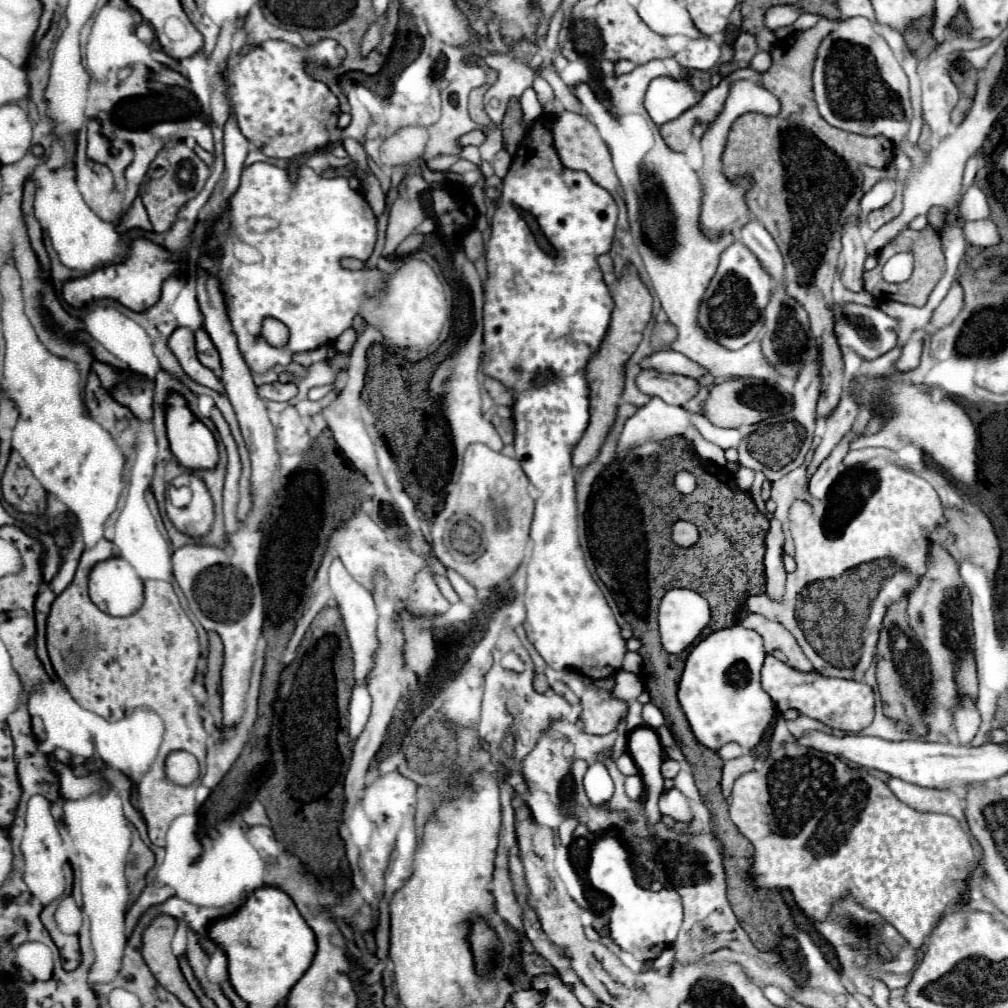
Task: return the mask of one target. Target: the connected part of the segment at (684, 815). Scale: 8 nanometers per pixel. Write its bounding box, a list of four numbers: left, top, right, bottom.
[659,789,693,825]

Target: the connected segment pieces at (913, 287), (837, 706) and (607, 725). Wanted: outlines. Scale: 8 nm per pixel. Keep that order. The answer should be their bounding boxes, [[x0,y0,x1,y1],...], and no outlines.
[[863,225,945,307],[761,655,875,733],[581,679,627,735]]

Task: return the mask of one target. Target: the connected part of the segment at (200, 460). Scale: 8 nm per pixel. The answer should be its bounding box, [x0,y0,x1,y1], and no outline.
[167,393,217,469]

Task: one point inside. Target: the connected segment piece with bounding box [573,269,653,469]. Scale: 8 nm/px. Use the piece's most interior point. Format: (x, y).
(606, 373)

